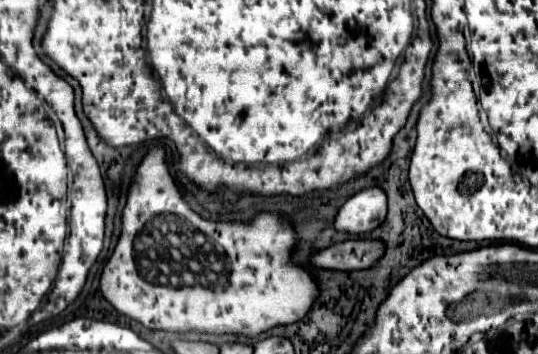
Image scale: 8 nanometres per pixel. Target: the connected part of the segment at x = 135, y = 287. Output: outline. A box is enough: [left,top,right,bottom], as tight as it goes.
[101,148,317,336]

